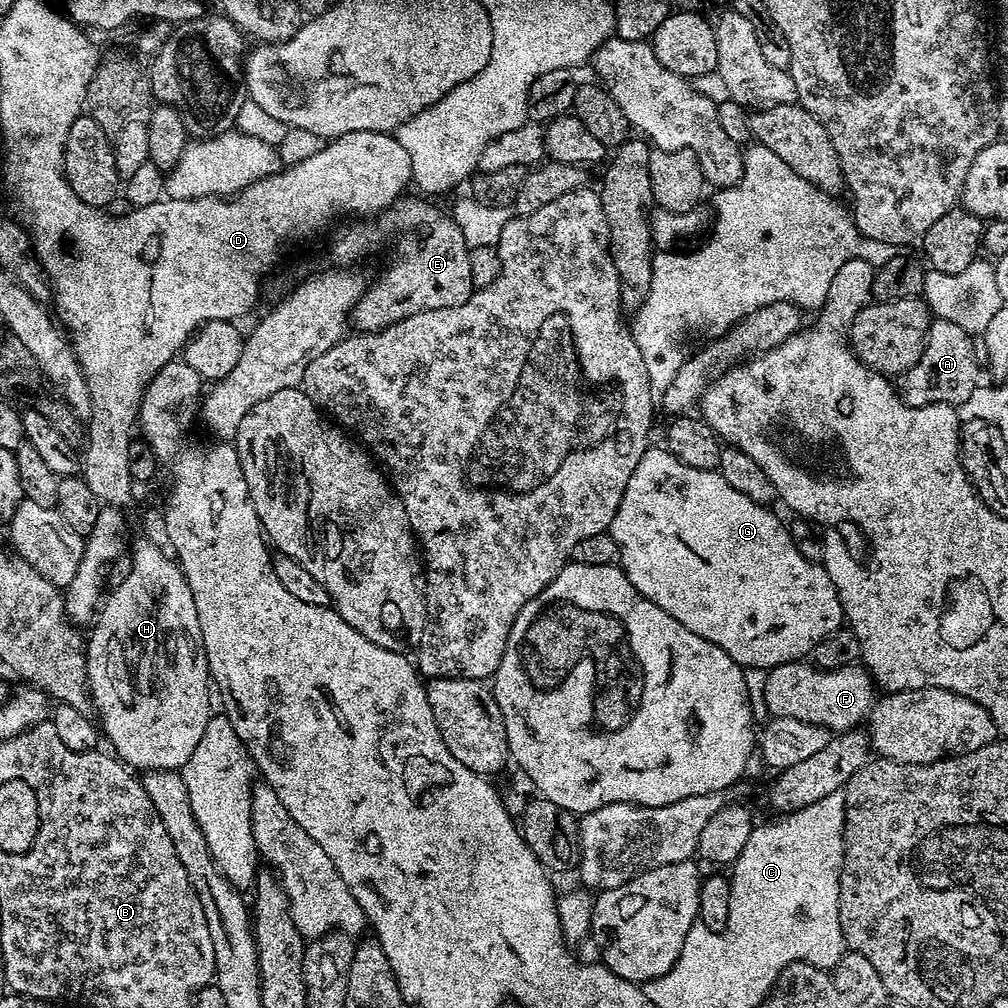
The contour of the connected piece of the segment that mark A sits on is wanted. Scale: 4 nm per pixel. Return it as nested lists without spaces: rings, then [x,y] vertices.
[[[933,319],[931,323],[929,323],[928,326],[928,337],[926,338],[926,342],[924,343],[924,349],[922,350],[922,354],[918,358],[918,362],[916,363],[913,368],[909,368],[906,373],[906,379],[908,379],[908,384],[912,388],[917,388],[920,392],[933,392],[935,399],[940,402],[961,402],[968,398],[970,396],[970,392],[976,388],[978,385],[978,381],[981,379],[980,376],[980,370],[982,374],[982,368],[980,365],[980,368],[978,365],[976,365],[976,352],[978,356],[978,348],[976,345],[976,348],[974,345],[972,345],[972,336],[970,333],[967,332],[966,329],[963,328],[962,325],[956,324],[957,321],[955,319],[950,320],[944,320],[944,319]]]

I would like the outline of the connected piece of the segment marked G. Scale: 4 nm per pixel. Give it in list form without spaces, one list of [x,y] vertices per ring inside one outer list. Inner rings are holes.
[[[649,446],[642,454],[642,458],[634,466],[634,474],[630,474],[630,482],[626,482],[624,493],[620,499],[618,510],[614,514],[610,525],[610,534],[614,542],[620,548],[619,567],[623,568],[632,583],[639,592],[650,602],[654,602],[666,614],[670,614],[682,626],[689,628],[694,634],[698,634],[722,646],[726,654],[730,654],[740,667],[745,670],[761,668],[767,670],[776,668],[779,664],[785,664],[791,660],[798,660],[808,655],[821,644],[830,634],[834,634],[845,623],[844,608],[840,605],[840,599],[836,593],[834,582],[830,582],[828,571],[817,561],[807,560],[804,555],[794,546],[791,536],[788,535],[787,527],[775,516],[774,513],[763,504],[755,504],[746,494],[738,494],[734,486],[730,486],[720,477],[719,471],[698,470],[694,466],[686,466],[686,462],[679,460],[667,447]]]

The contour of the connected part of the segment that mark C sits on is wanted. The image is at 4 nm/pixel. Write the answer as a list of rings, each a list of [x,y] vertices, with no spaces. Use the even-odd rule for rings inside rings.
[[[838,791],[834,794],[826,794],[826,798],[814,802],[810,806],[795,809],[776,819],[780,820],[774,821],[773,824],[757,823],[753,827],[750,842],[746,842],[742,854],[735,864],[731,865],[732,897],[728,907],[728,921],[732,924],[732,932],[736,932],[736,940],[748,940],[748,944],[752,944],[752,952],[756,952],[756,944],[760,944],[760,956],[768,956],[768,960],[760,960],[760,964],[764,964],[764,968],[768,968],[768,976],[772,976],[772,972],[782,971],[786,965],[792,964],[795,960],[804,960],[807,964],[817,964],[819,968],[832,968],[846,952],[842,926],[838,918],[840,869],[844,866],[844,793]]]

